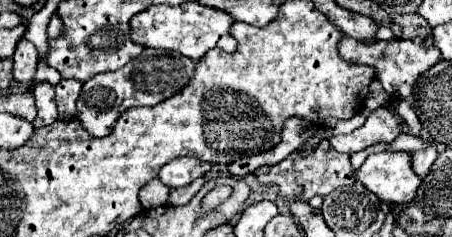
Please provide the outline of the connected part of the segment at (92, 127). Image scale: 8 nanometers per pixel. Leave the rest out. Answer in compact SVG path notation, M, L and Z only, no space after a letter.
M146 47L144 51L146 51L144 55L134 57L132 61L128 61L128 65L116 71L98 73L96 77L84 83L82 93L76 101L78 121L92 137L110 135L114 123L126 109L142 107L142 105L148 107L158 105L168 97L180 93L180 89L184 89L194 77L196 63L190 61L188 57L182 57L182 53L174 53L168 49L152 49L152 47Z

